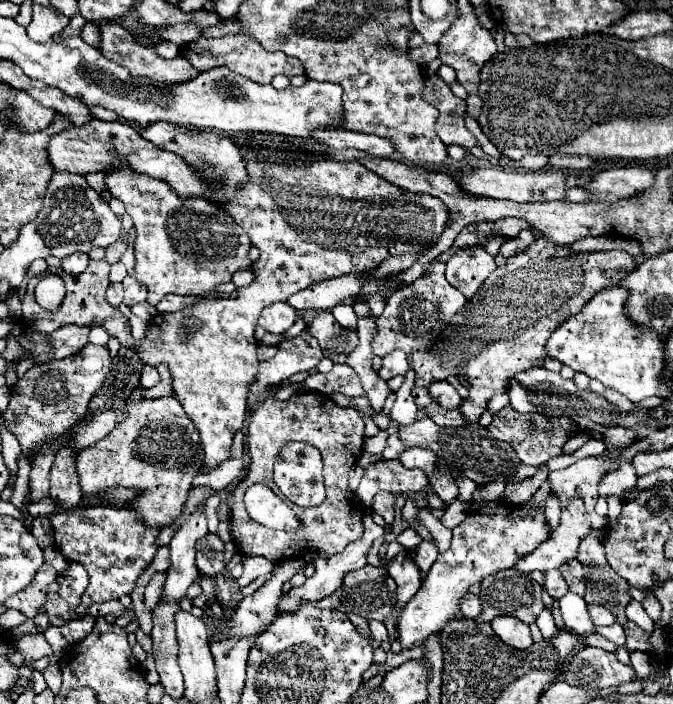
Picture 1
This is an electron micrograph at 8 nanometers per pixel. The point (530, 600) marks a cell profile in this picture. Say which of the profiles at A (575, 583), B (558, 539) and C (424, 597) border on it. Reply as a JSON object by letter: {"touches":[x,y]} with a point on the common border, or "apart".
{"A":"apart","B":{"touches":[520,571]},"C":{"touches":[495,572]}}

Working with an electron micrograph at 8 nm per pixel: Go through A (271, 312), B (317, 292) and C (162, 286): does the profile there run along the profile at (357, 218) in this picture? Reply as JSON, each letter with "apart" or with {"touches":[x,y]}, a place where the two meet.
{"A":{"touches":[266,306]},"B":{"touches":[324,280]},"C":{"touches":[236,223]}}

